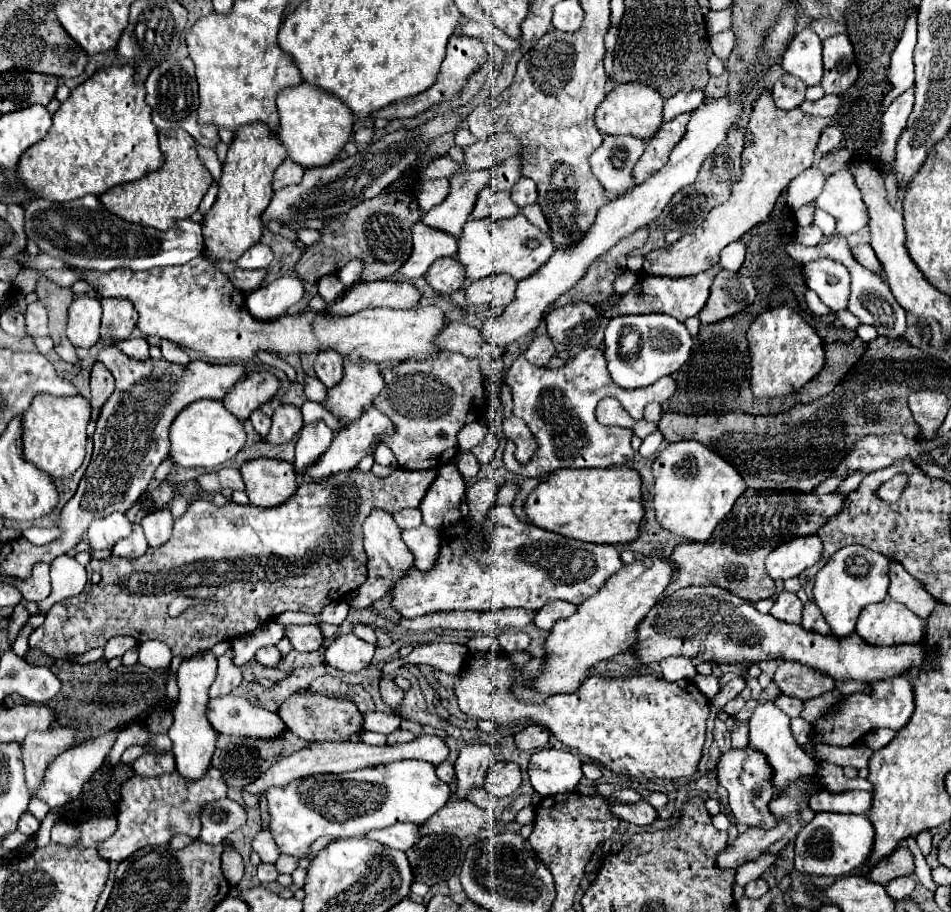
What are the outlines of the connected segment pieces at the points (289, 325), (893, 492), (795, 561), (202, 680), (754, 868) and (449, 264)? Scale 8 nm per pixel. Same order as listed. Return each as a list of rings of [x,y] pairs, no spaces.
[[[197,257],[181,267],[157,267],[151,271],[131,271],[131,269],[115,269],[109,273],[99,271],[81,271],[81,279],[87,281],[99,297],[113,297],[113,299],[129,299],[139,313],[137,327],[145,337],[159,337],[177,343],[179,347],[189,347],[199,351],[211,359],[227,359],[227,361],[247,361],[253,359],[259,351],[277,353],[279,357],[285,355],[299,355],[299,353],[319,353],[333,349],[343,359],[349,361],[405,361],[411,357],[427,359],[433,357],[437,351],[433,349],[433,337],[447,325],[445,315],[441,309],[433,305],[417,305],[413,309],[363,309],[355,315],[339,317],[331,313],[299,313],[299,315],[283,315],[273,321],[259,321],[249,315],[243,295],[239,289],[223,275],[213,263],[203,257]]]
[[[900,473],[895,477],[881,483],[879,489],[877,489],[877,497],[883,499],[883,501],[898,501],[901,491],[905,489],[909,478],[907,475]]]
[[[819,535],[797,537],[779,545],[767,557],[765,567],[775,581],[785,581],[813,567],[821,559],[821,553],[823,553],[823,543]]]
[[[211,653],[205,655],[193,655],[191,659],[185,659],[177,671],[177,683],[179,683],[179,699],[173,707],[173,725],[169,729],[169,737],[173,741],[173,755],[177,761],[177,771],[183,775],[183,779],[199,779],[203,777],[209,767],[215,753],[217,743],[217,731],[211,727],[207,719],[207,703],[209,703],[209,687],[217,673],[217,657]]]
[[[765,853],[765,855],[761,855],[761,857],[757,857],[755,861],[749,861],[749,863],[745,863],[743,867],[739,867],[737,869],[737,875],[735,875],[735,883],[737,885],[747,885],[749,881],[755,881],[755,879],[759,879],[771,865],[775,865],[775,861],[777,861],[777,855],[771,855],[771,853]]]
[[[443,257],[443,259],[437,259],[429,267],[425,279],[437,293],[451,295],[451,293],[463,289],[465,271],[463,271],[463,265],[457,263],[455,257]]]

